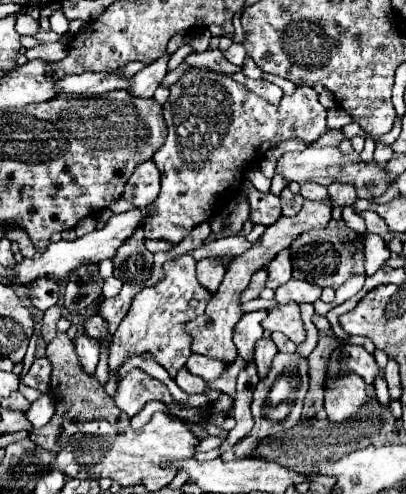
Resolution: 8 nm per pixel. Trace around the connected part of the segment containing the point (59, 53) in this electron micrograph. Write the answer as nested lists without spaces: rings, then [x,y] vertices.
[[[44,43],[44,45],[38,45],[34,49],[28,49],[26,51],[26,57],[32,61],[32,59],[42,59],[42,61],[58,61],[58,59],[64,59],[66,55],[66,45],[64,43]]]

